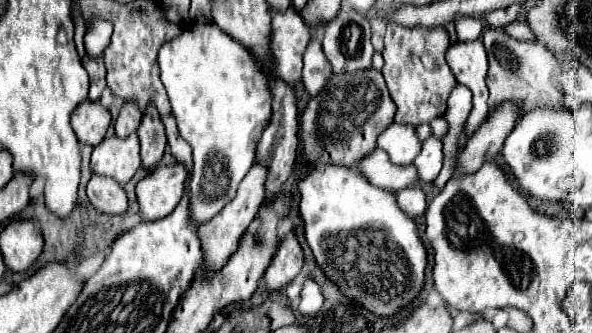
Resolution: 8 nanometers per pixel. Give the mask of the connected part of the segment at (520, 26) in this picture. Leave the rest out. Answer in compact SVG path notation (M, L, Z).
M516 21L516 23L508 23L508 27L502 27L502 31L506 35L512 35L514 39L524 39L524 41L536 41L534 33L528 29L528 25L524 21Z

